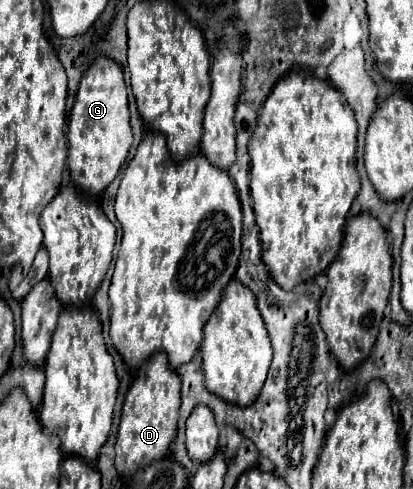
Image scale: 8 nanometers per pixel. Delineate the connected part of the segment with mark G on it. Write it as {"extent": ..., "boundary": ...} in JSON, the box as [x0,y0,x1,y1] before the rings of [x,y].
{"extent":[67,56,133,198],"boundary":[[[99,56],[85,70],[85,76],[81,78],[75,104],[69,116],[67,142],[69,142],[67,166],[73,184],[91,198],[99,196],[117,176],[133,142],[123,68],[115,60]]]}

